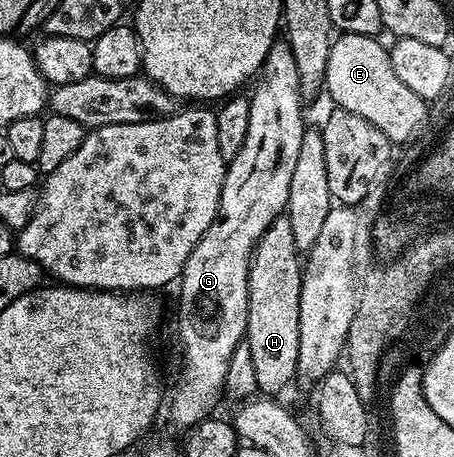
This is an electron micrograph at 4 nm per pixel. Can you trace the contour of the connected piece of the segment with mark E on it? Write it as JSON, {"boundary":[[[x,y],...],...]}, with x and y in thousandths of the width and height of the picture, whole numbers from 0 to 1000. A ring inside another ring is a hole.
{"boundary":[[[749,74],[727,105],[727,131],[718,131],[718,166],[714,184],[718,206],[733,214],[738,230],[762,245],[780,245],[780,254],[797,254],[797,263],[815,263],[833,282],[855,300],[857,311],[879,315],[899,311],[925,284],[925,274],[947,258],[947,232],[932,214],[912,210],[885,175],[868,160],[861,138],[857,103],[837,94],[828,79],[797,79],[795,74]]]}

